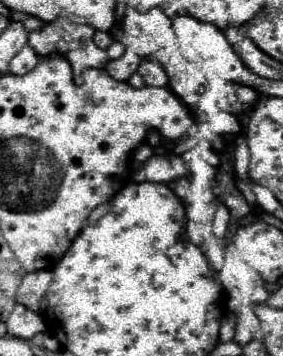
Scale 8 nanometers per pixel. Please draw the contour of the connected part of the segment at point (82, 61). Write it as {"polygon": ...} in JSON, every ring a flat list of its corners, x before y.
{"polygon":[[59,16,51,22,45,22,39,30,33,30,29,34,29,46,39,54,39,56,51,56,51,54,63,54,73,72,79,76,85,68,105,68,109,58,105,54,105,50,97,48,95,42,93,42,93,34,95,30,91,26,85,26,85,24,73,24,69,18,65,16]]}

